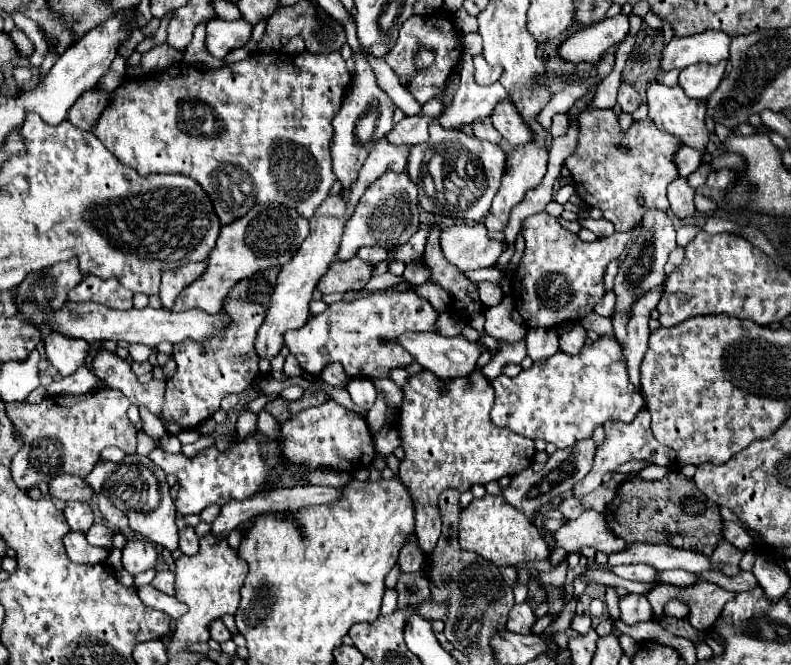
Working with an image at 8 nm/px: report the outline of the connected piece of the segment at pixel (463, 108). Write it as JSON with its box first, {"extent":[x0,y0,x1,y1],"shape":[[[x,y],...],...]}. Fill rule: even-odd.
{"extent":[439,53,511,129],"shape":[[[469,53],[461,56],[459,73],[459,89],[453,97],[453,103],[439,117],[439,123],[443,127],[459,129],[463,123],[473,123],[475,119],[489,117],[499,99],[511,101],[511,95],[507,95],[501,83],[493,83],[489,87],[475,83],[473,56]]]}

